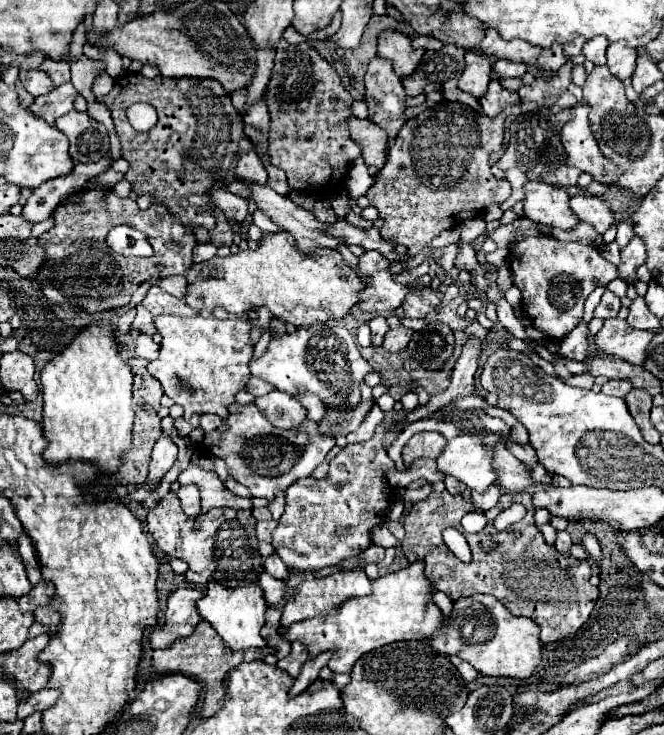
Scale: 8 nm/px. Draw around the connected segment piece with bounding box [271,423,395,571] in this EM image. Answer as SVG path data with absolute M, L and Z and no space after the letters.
M379 423L371 441L359 445L347 445L339 451L335 459L329 461L329 473L323 479L299 479L287 489L287 507L283 517L279 519L277 529L273 531L273 549L283 559L285 565L297 567L299 571L317 571L323 567L339 565L343 559L351 555L359 555L359 551L371 545L371 529L387 521L389 507L395 501L395 489L387 481L387 471L393 471L395 463L389 459L385 447L385 425Z

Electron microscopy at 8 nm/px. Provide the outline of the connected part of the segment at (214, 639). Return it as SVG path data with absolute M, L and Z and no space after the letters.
M201 619L197 623L193 635L189 635L187 639L179 639L179 643L173 643L167 649L153 651L153 667L159 673L185 673L187 677L199 679L207 687L207 695L205 695L205 703L203 703L203 717L211 717L223 707L227 671L235 669L243 661L257 661L257 659L263 659L265 655L275 653L275 651L277 649L269 649L269 647L247 649L247 651L229 651L229 649L225 649L223 639L217 635L217 631L211 627L211 623L205 623Z

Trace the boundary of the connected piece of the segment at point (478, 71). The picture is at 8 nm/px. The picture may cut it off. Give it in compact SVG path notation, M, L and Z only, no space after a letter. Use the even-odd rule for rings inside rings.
M475 51L465 53L465 71L459 79L459 89L473 97L483 97L491 81L491 61Z

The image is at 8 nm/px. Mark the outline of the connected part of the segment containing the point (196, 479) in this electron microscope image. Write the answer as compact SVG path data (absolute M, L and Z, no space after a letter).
M189 465L177 479L181 485L195 483L201 491L201 513L209 513L215 507L235 507L235 509L251 509L251 497L239 497L231 493L215 471L205 471L201 467Z

